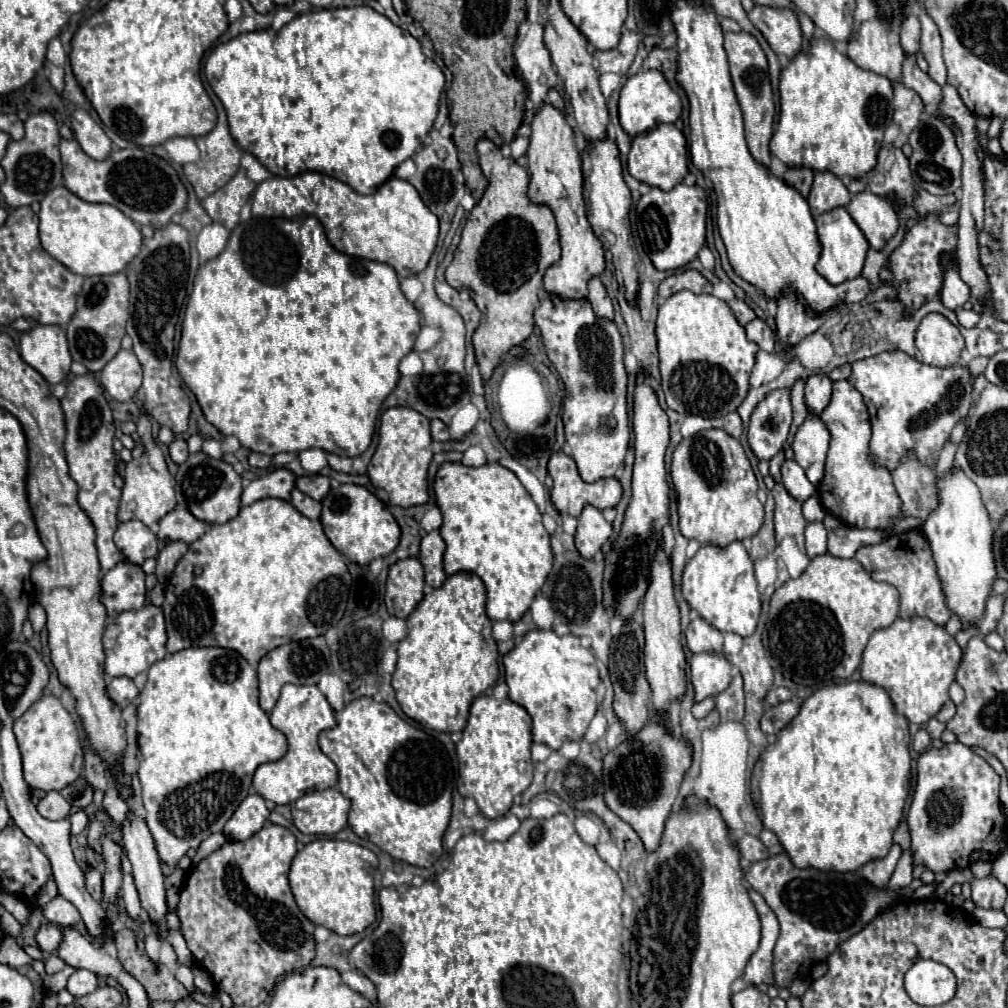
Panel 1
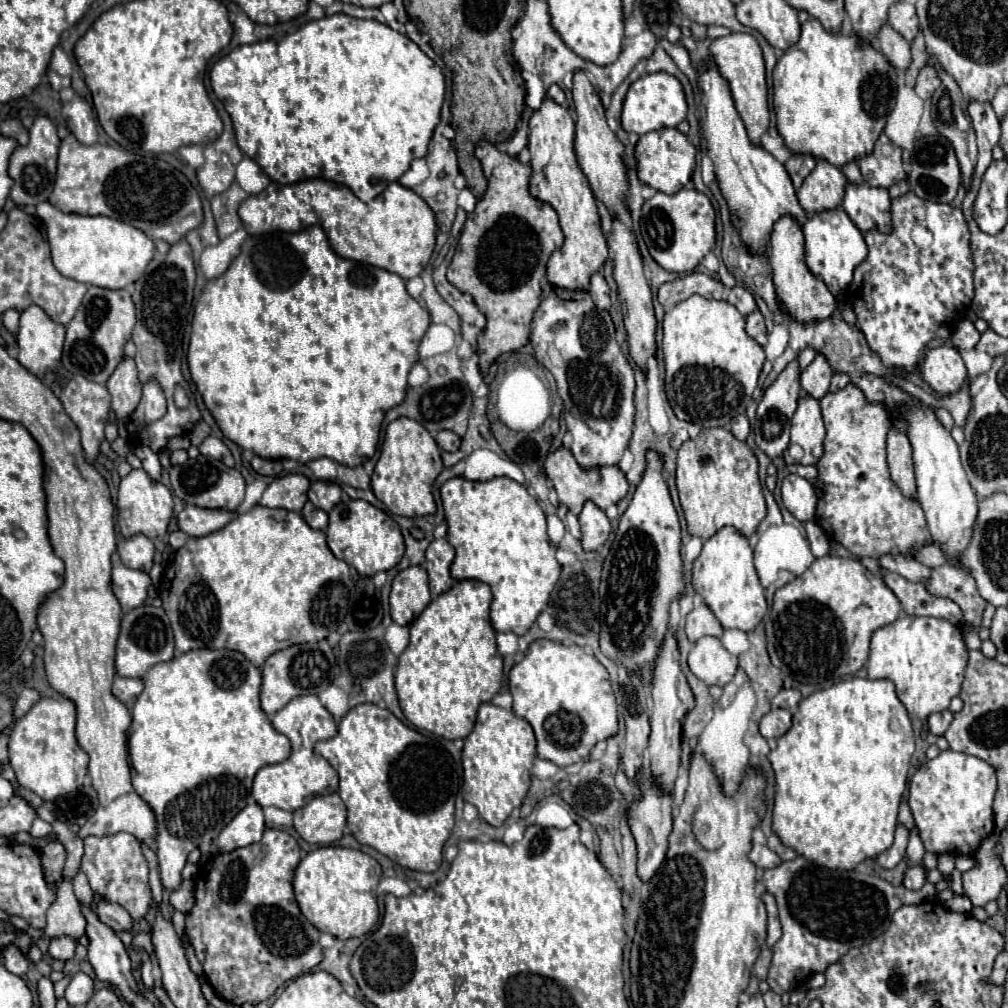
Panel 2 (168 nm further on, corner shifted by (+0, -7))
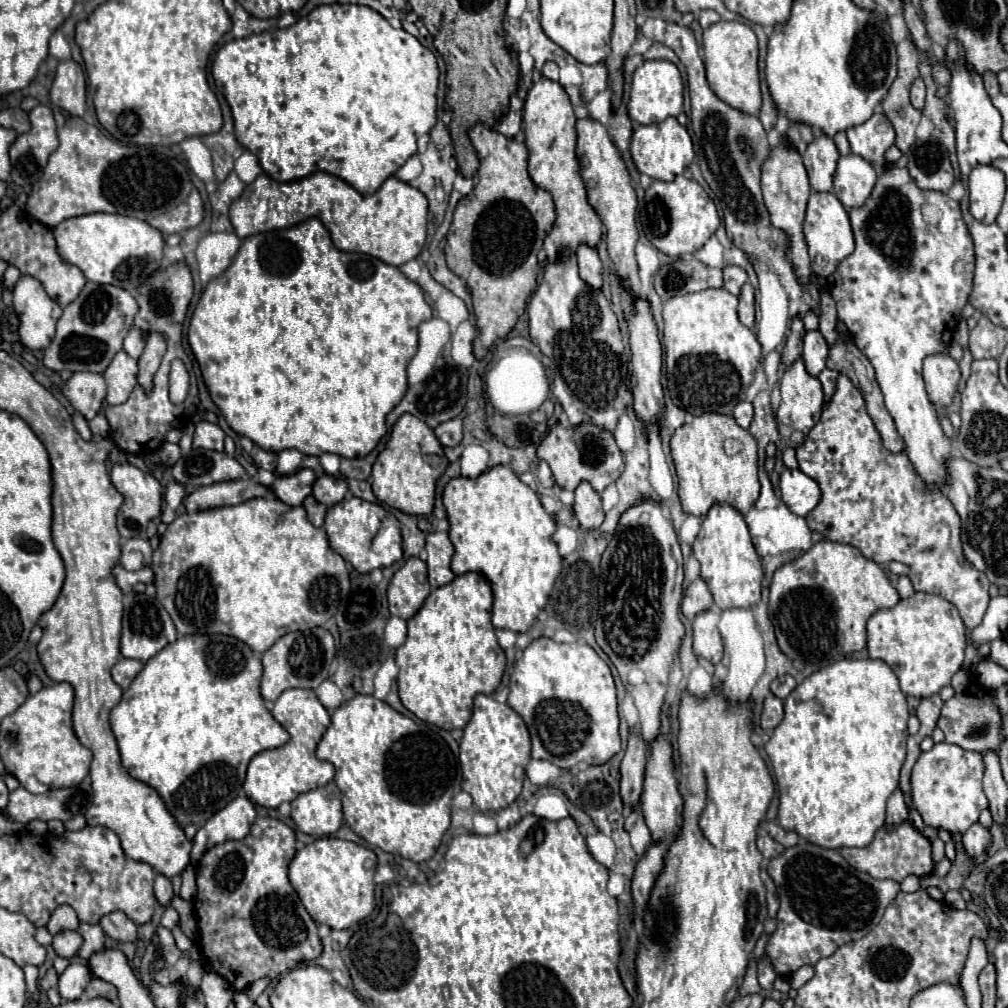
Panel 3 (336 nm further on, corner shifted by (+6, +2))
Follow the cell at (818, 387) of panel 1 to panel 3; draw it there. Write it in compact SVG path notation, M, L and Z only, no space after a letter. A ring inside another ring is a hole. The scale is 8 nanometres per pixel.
M807 331L803 337L803 361L807 367L809 375L819 375L825 369L825 359L827 359L829 345L823 339L821 331Z

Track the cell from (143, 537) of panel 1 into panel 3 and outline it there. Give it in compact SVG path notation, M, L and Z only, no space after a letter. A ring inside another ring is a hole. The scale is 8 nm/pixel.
M133 537L133 539L123 541L119 563L127 571L137 571L137 569L149 567L151 565L151 545L149 545L149 541L141 539L141 537Z

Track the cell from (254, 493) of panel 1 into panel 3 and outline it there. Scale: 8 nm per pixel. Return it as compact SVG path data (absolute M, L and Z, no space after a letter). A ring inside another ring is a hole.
M299 469L293 475L279 477L271 489L277 499L281 499L287 505L303 505L305 497L311 495L311 487L315 483L315 473L311 469Z

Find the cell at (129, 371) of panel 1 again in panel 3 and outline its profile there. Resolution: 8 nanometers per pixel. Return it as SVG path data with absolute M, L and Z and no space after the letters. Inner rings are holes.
M119 351L103 373L107 381L107 403L121 405L129 399L133 387L137 385L137 361L129 357L125 351Z

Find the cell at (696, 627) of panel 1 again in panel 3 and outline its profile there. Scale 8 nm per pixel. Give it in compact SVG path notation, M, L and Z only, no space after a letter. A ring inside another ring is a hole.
M699 577L685 589L681 611L687 619L693 619L697 613L707 611L711 607L713 607L713 595L711 595L707 583Z

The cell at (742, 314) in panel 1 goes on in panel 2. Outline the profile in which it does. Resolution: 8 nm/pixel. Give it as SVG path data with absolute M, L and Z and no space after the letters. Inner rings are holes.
M743 286L731 288L729 302L731 302L743 316L749 316L749 312L755 312L755 310L757 310L757 304L755 304L751 292L749 292L747 288L743 288Z

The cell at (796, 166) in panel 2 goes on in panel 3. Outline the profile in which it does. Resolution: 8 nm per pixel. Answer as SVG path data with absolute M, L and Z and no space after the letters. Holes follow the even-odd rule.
M791 123L789 131L787 131L789 143L791 143L799 153L805 151L805 147L813 141L813 137L815 137L813 129L811 129L809 125L805 125L805 123Z

